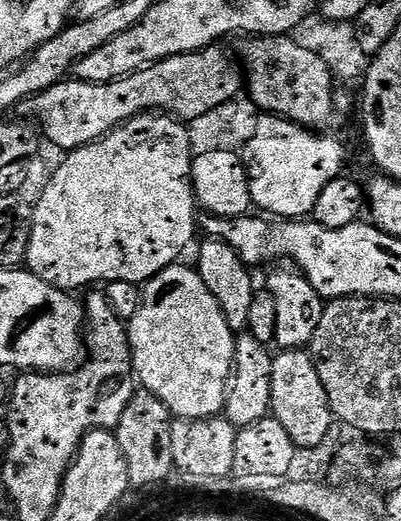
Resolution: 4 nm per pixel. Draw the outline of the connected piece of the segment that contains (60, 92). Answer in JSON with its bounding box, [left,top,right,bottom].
[24,46,243,150]

